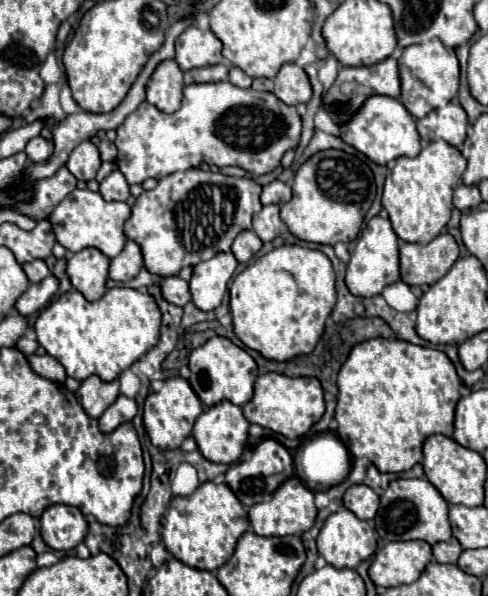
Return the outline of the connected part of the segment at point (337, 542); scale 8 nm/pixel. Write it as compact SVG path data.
M344 509L344 511L336 511L332 513L324 527L320 529L320 535L318 535L318 553L330 563L334 565L336 569L356 569L358 563L370 559L376 551L376 535L374 535L374 529L370 527L368 521L362 521L358 519L352 511Z

